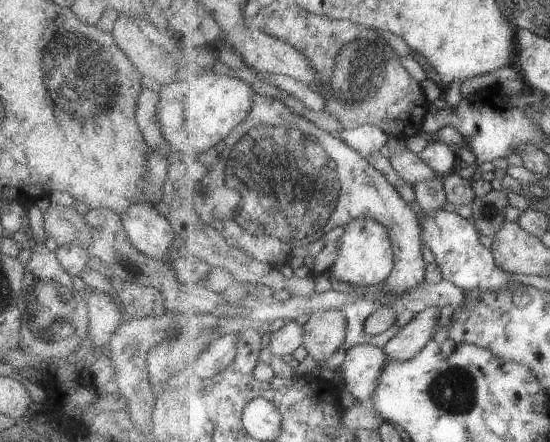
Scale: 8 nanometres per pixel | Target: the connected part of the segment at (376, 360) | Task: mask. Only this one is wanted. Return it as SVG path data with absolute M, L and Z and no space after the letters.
M367 344L352 346L350 349L346 350L346 357L341 366L345 370L345 389L358 401L369 403L370 400L373 400L373 392L375 392L377 386L379 386L379 374L383 372L383 368L387 366L388 361L389 356L385 352L384 347L379 348Z

